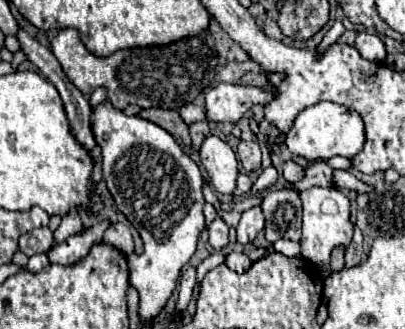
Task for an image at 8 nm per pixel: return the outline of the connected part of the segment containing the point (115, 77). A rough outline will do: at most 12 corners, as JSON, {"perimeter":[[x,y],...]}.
{"perimeter":[[75,29],[51,51],[83,95],[179,109],[213,83],[203,39],[95,57]]}

